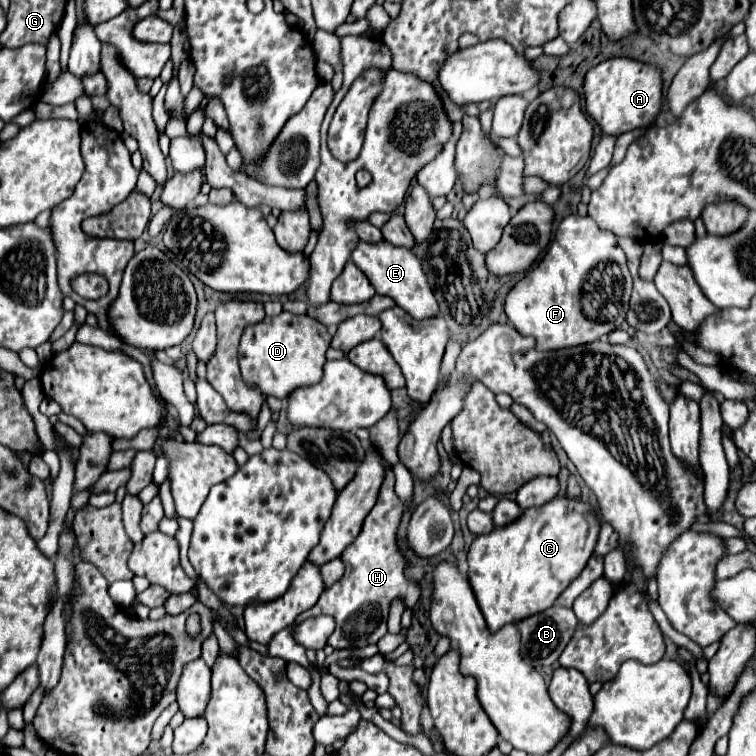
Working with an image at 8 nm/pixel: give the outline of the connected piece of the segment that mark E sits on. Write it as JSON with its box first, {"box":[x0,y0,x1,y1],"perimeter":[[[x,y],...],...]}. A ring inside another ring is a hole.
{"box":[351,240,437,320],"perimeter":[[[359,240],[351,252],[351,260],[363,270],[363,274],[369,278],[369,282],[373,284],[377,294],[391,296],[397,302],[397,306],[401,306],[413,318],[421,320],[421,318],[437,316],[437,300],[429,288],[427,276],[421,268],[421,262],[413,254],[413,250],[393,246],[387,240],[379,240],[379,242]]]}

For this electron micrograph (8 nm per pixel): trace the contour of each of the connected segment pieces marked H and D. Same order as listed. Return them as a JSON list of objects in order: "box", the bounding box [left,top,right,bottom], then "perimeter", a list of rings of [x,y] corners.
[{"box":[301,468,419,650],"perimeter":[[[387,468],[387,476],[377,504],[367,514],[359,536],[341,554],[341,560],[347,566],[345,576],[339,582],[335,582],[331,588],[327,588],[321,600],[313,608],[309,608],[309,612],[301,614],[305,618],[321,614],[335,618],[335,632],[329,638],[329,644],[335,650],[363,648],[369,644],[377,644],[377,640],[387,634],[389,602],[401,596],[411,608],[419,600],[419,586],[405,578],[403,574],[405,558],[395,540],[395,532],[403,512],[403,502],[395,494],[393,482],[395,482],[393,472],[391,468]]]},{"box":[239,312,331,400],"perimeter":[[[281,312],[279,316],[265,318],[243,330],[239,344],[241,376],[247,386],[259,390],[261,394],[285,400],[293,390],[313,386],[321,380],[329,342],[331,336],[327,328],[307,314],[297,316],[291,312]]]}]

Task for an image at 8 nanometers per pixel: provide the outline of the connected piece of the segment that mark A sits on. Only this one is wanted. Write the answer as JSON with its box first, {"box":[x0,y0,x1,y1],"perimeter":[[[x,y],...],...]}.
{"box":[585,58,663,136],"perimeter":[[[611,58],[585,76],[585,110],[601,126],[603,134],[621,136],[625,132],[653,126],[663,100],[663,78],[657,66],[631,58]]]}

